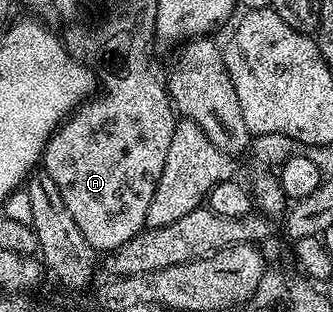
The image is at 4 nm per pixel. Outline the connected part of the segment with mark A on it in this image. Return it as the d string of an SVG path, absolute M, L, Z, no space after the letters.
M122 75L122 79L110 79L110 91L101 88L100 93L81 103L74 112L58 126L58 130L50 136L46 142L46 150L42 152L40 160L44 173L56 181L56 187L60 189L60 197L64 197L64 205L68 205L68 213L80 225L80 233L84 233L84 241L93 247L95 252L109 253L117 250L126 241L136 237L147 226L146 218L150 212L150 206L156 193L156 185L160 181L160 173L164 173L164 160L168 157L168 145L172 145L174 136L174 125L176 122L176 108L171 100L169 90L164 86L163 80L159 76L153 79L146 79L146 75Z

